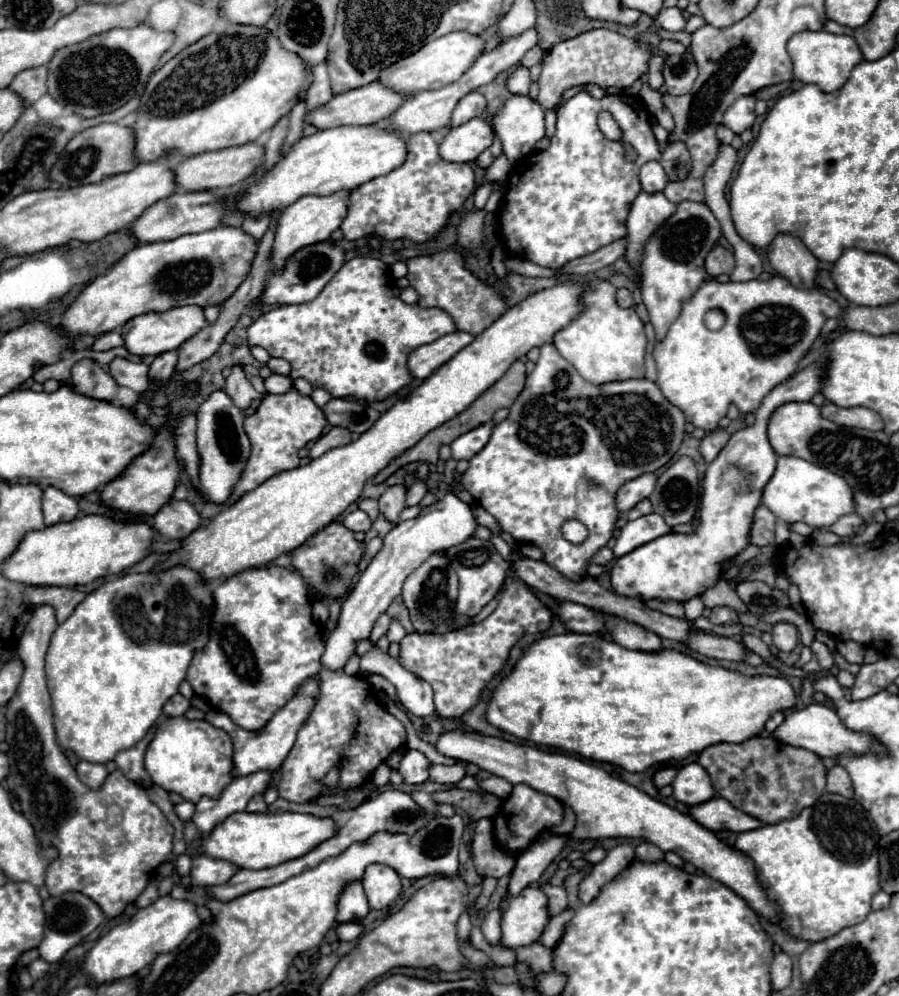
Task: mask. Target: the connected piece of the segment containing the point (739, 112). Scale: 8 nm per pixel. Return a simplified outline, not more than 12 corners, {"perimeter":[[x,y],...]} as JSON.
{"perimeter":[[740,96],[722,124],[740,134],[756,120],[754,96]]}

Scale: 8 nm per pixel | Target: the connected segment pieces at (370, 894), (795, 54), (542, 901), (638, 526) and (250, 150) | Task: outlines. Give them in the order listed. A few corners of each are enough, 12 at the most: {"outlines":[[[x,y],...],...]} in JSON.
{"outlines":[[[370,864],[362,886],[370,908],[380,910],[400,894],[400,876]],[[826,30],[788,40],[794,78],[840,90],[862,52]],[[530,886],[502,914],[502,944],[534,944],[548,922],[548,896]],[[660,514],[626,522],[614,544],[614,556],[668,534]],[[264,148],[206,152],[172,166],[182,192],[226,190],[260,166]]]}

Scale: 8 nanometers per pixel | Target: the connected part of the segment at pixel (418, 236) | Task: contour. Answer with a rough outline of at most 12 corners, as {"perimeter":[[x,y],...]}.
{"perimeter":[[430,132],[350,192],[346,240],[438,238],[476,190]]}

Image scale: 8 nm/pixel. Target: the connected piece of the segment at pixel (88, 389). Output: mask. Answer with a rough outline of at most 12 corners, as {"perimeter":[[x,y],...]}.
{"perimeter":[[96,360],[72,366],[72,386],[84,396],[110,402],[116,380]]}

